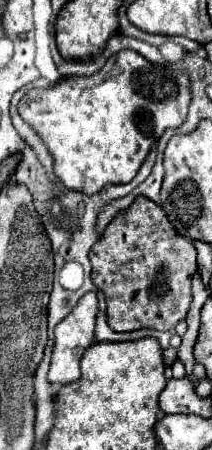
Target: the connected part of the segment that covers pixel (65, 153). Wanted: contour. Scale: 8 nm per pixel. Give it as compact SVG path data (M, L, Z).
M123 50L107 60L93 76L69 76L51 88L37 90L37 100L19 102L21 118L43 138L55 158L55 174L69 190L95 194L109 184L125 184L139 172L151 146L169 128L179 128L187 120L191 104L191 78L171 66L151 64L133 50Z

